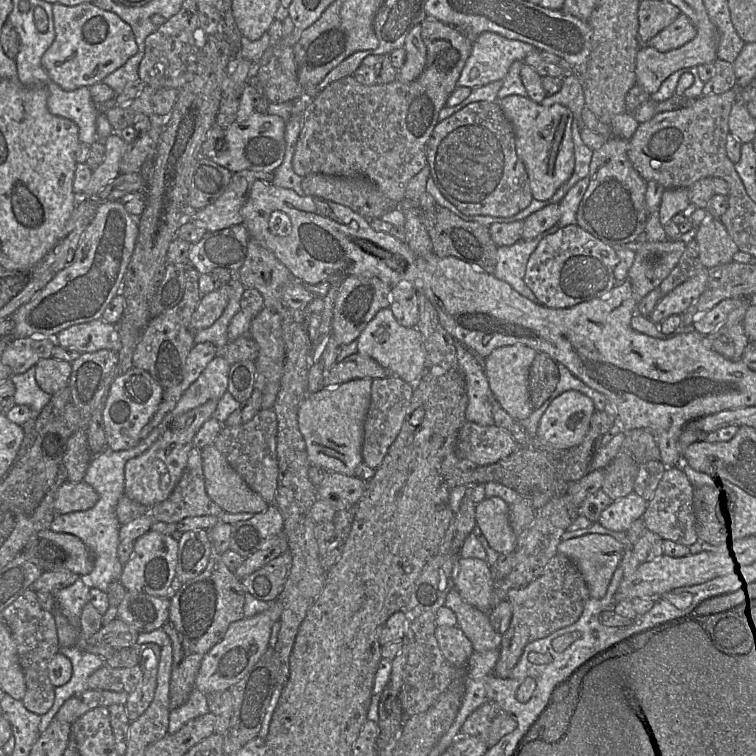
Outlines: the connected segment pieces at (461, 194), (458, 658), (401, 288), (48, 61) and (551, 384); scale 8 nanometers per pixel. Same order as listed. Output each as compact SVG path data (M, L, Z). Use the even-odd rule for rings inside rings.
M498 101L472 102L439 121L426 146L427 164L443 196L468 216L511 217L528 207L533 200L526 168L518 157L515 133Z
M437 626L435 636L444 657L454 667L463 666L474 652L470 639L458 626Z
M406 281L391 287L390 306L397 322L404 327L416 327L419 319L418 292Z
M93 3L77 6L52 4L55 39L43 54L41 64L50 79L65 91L92 87L125 64L138 47L131 27L116 14Z
M538 352L529 370L529 394L534 409L543 405L556 389L558 381L558 364L548 354Z

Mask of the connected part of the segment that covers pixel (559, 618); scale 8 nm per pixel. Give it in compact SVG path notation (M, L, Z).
M559 553L549 560L541 574L527 586L510 590L507 600L512 606L512 620L509 629L502 635L500 657L495 666L496 676L509 678L529 643L574 624L581 617L589 598L582 573L570 558Z

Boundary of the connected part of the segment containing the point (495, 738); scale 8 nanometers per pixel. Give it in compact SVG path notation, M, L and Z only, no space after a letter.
M491 701L481 705L468 716L461 728L461 736L476 737L491 748L516 726L514 716L498 703Z

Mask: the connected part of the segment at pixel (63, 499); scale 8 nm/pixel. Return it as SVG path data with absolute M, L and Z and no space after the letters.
M83 480L80 482L65 482L54 496L54 515L91 509L98 501L96 490Z

